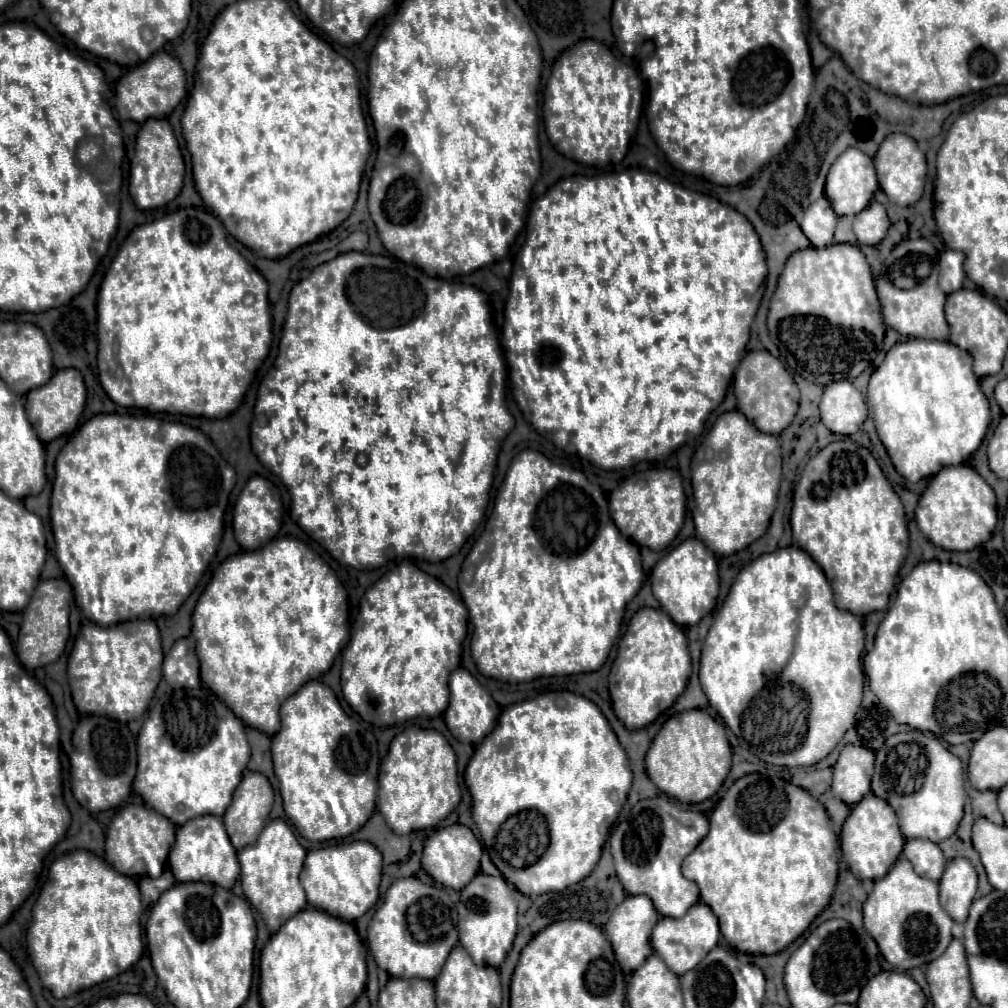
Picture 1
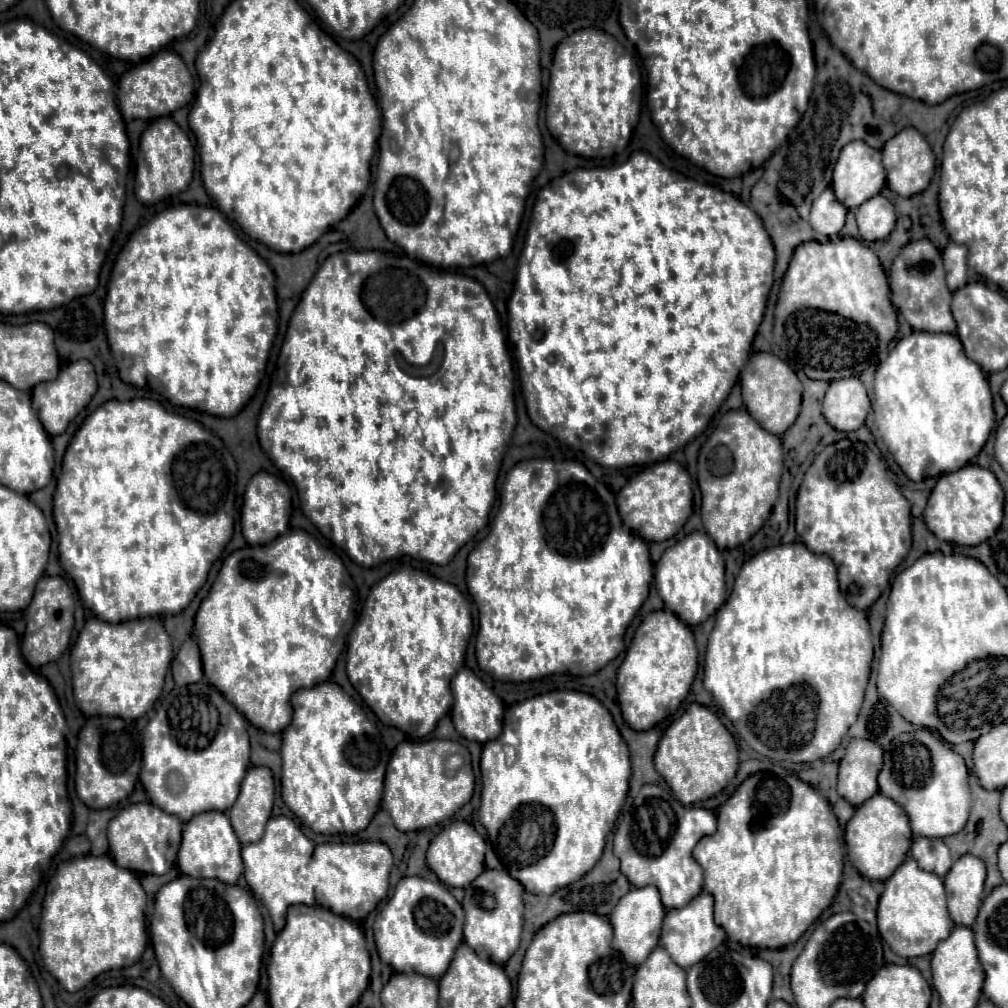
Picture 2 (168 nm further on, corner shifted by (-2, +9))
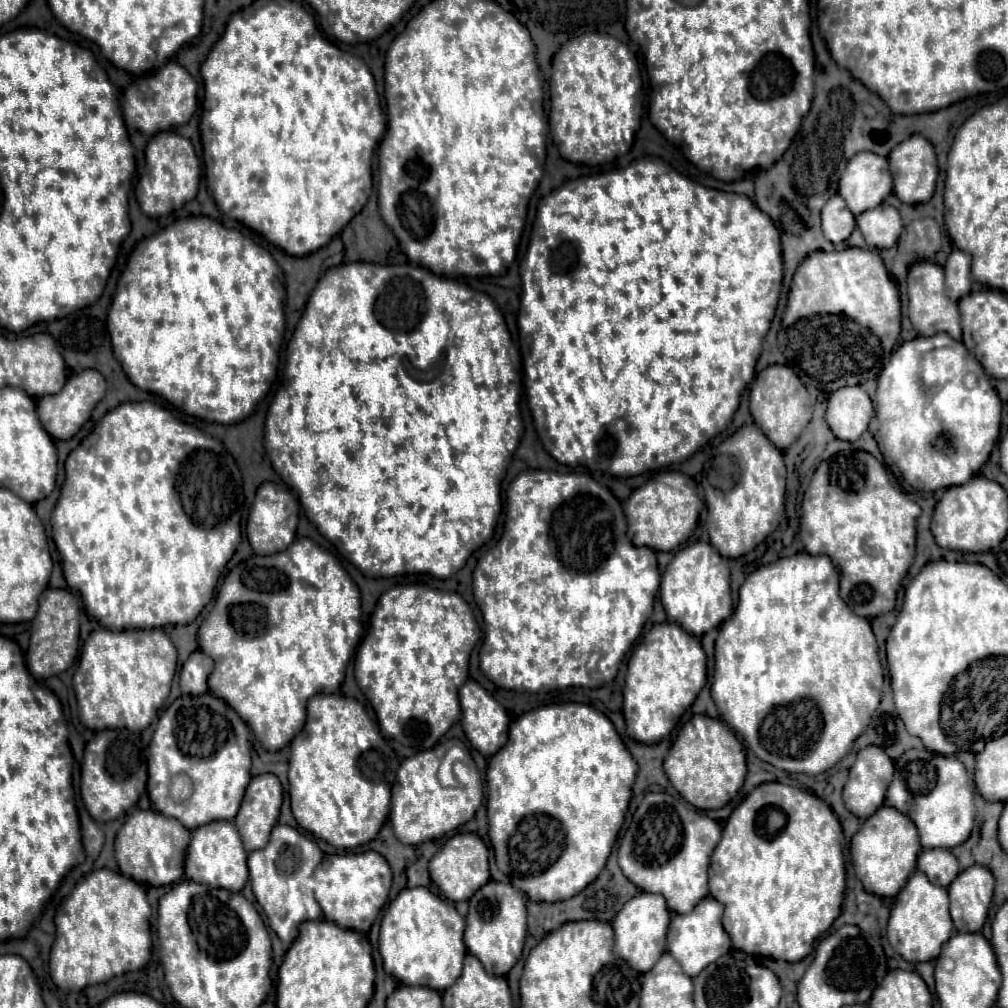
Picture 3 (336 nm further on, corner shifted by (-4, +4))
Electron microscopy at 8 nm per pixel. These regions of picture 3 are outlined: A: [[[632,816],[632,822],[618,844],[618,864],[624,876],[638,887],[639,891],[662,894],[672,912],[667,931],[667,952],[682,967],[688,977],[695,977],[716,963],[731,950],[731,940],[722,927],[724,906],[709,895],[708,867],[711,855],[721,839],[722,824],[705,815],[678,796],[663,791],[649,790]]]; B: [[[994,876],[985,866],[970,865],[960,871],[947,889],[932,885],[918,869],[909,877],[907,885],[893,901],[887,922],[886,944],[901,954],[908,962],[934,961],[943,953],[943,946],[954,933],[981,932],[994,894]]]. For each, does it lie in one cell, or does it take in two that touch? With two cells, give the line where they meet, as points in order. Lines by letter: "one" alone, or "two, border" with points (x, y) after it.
A: two, border (709, 895), (700, 899), (686, 913), (672, 913)
B: two, border (947, 889), (948, 913), (956, 931)

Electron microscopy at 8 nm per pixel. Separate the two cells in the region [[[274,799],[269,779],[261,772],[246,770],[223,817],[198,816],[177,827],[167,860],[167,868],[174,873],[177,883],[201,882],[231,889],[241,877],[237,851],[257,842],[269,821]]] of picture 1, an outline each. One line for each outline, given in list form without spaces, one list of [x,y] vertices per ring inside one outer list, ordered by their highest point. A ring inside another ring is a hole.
[[[249,770],[243,773],[241,782],[234,792],[232,803],[230,803],[230,806],[225,810],[222,817],[230,843],[236,851],[257,842],[261,830],[263,830],[267,821],[269,821],[269,814],[273,808],[274,799],[272,785],[264,774]]]
[[[205,815],[192,818],[185,822],[183,826],[177,827],[175,833],[175,843],[170,849],[167,860],[167,868],[174,873],[177,883],[207,883],[231,889],[241,877],[240,863],[237,858],[237,851],[230,843],[230,838],[225,830],[222,817]]]

